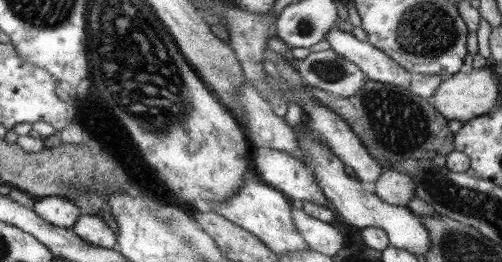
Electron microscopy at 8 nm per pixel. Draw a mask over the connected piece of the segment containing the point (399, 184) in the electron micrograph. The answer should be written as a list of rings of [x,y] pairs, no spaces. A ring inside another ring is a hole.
[[[387,169],[374,184],[374,192],[392,205],[407,206],[416,197],[416,185],[406,173]]]

